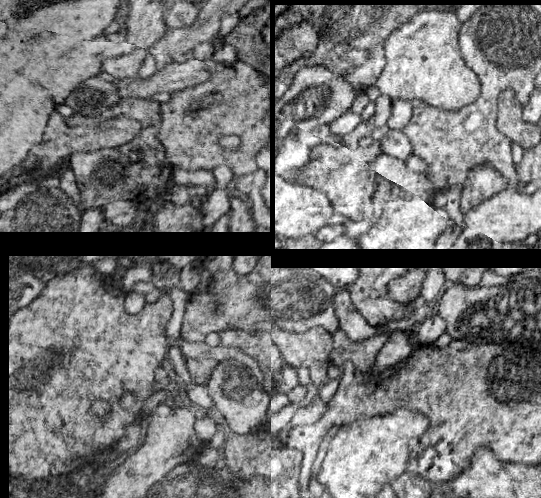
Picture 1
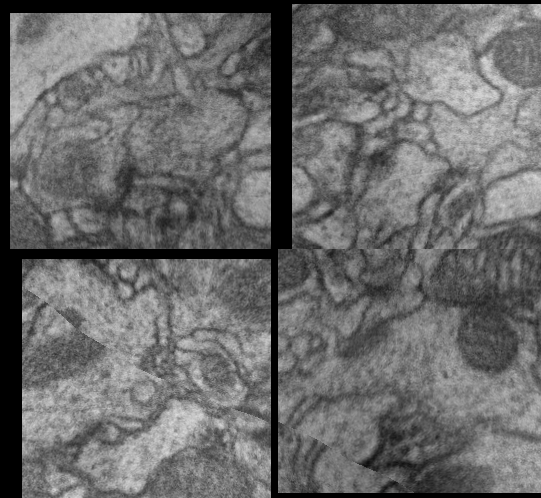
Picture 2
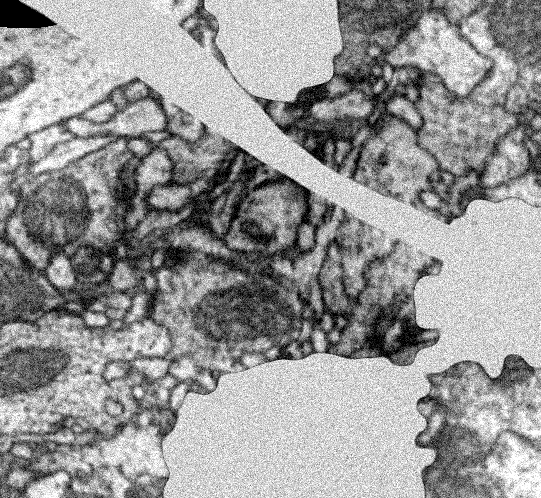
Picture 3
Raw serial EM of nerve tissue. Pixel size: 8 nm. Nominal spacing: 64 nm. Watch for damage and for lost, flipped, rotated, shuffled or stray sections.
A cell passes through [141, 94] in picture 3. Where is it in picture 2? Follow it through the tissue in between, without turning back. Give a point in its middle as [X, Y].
[143, 54]

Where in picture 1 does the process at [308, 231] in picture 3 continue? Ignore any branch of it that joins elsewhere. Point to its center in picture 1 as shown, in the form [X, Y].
[331, 232]

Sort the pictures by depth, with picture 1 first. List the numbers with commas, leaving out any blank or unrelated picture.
1, 2, 3

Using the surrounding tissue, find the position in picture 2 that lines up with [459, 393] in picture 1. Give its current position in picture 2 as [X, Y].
[436, 362]

